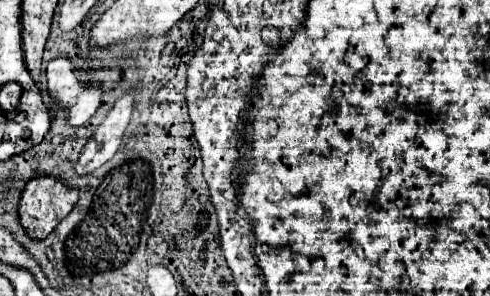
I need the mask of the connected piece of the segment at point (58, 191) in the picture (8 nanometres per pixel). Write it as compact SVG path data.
M35 177L21 193L19 219L25 233L41 241L77 203L77 189L53 177Z

